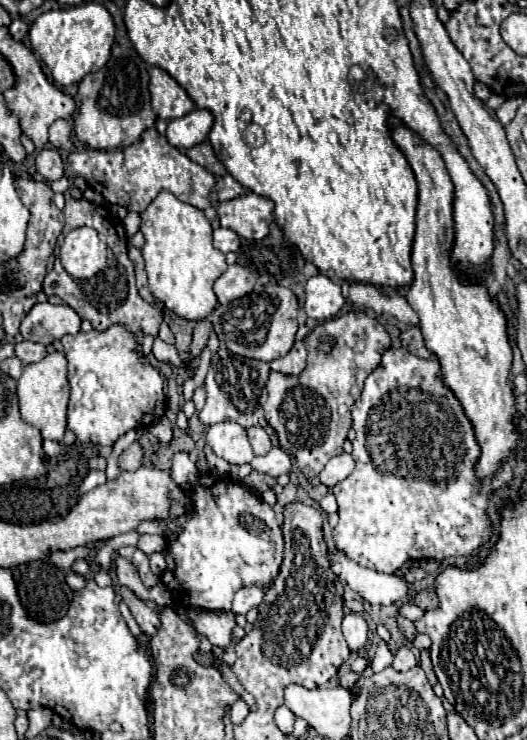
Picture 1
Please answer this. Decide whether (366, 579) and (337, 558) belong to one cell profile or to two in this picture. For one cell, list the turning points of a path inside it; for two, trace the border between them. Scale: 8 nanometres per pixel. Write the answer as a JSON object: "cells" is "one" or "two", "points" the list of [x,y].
{"cells":"one","points":[[351,571]]}

